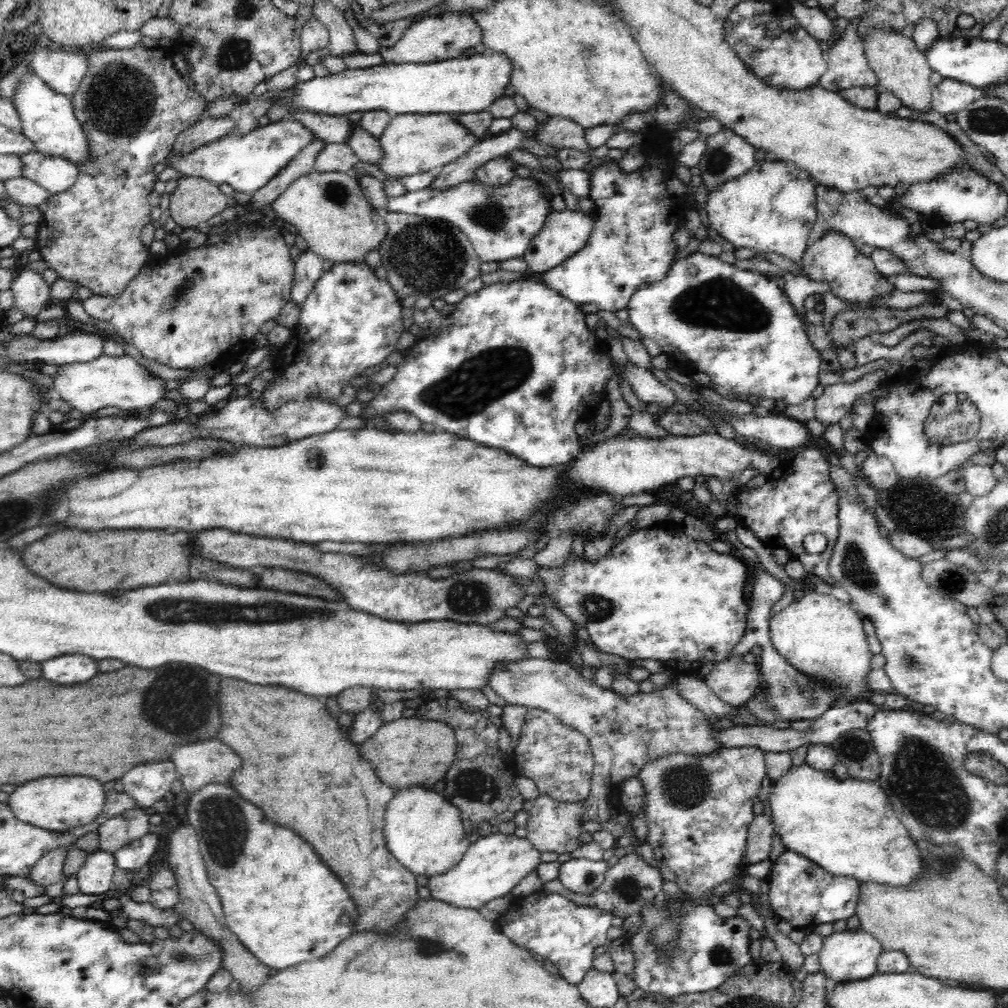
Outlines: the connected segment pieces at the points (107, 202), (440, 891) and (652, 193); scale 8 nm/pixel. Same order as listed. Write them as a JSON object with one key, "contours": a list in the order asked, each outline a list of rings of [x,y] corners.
{"contours":[[[[138,45],[130,49],[104,49],[92,50],[87,55],[87,73],[85,78],[79,85],[78,90],[74,94],[70,94],[71,103],[74,107],[74,114],[78,117],[79,126],[82,127],[83,136],[87,143],[89,159],[87,161],[80,161],[77,165],[78,176],[74,184],[57,195],[49,197],[48,208],[43,214],[43,219],[39,222],[37,238],[35,239],[35,248],[40,252],[43,262],[46,262],[48,268],[53,268],[63,280],[75,282],[79,287],[88,288],[92,295],[95,293],[99,296],[114,297],[123,292],[127,288],[129,282],[136,276],[139,269],[146,264],[149,259],[149,247],[142,243],[140,239],[140,230],[151,221],[150,210],[153,208],[148,203],[148,195],[153,191],[154,183],[156,182],[154,175],[154,166],[158,162],[162,162],[163,158],[167,156],[168,150],[174,146],[174,141],[177,136],[185,131],[187,128],[193,126],[195,122],[202,119],[205,114],[207,105],[206,99],[195,94],[190,90],[189,85],[183,80],[180,72],[172,62],[172,52],[160,46],[148,48],[144,45]]],[[[491,834],[470,843],[458,864],[446,872],[428,877],[431,897],[458,908],[479,909],[494,899],[508,895],[541,863],[540,851],[527,838],[515,834]]],[[[610,160],[594,167],[589,172],[589,197],[594,203],[593,229],[584,248],[567,258],[562,264],[551,268],[539,277],[548,288],[570,299],[578,306],[595,304],[599,310],[616,313],[627,309],[631,297],[651,281],[660,281],[667,276],[676,256],[674,232],[680,227],[679,198],[672,196],[666,187],[671,173],[658,166],[643,165],[633,172],[624,173],[618,162]]]]}

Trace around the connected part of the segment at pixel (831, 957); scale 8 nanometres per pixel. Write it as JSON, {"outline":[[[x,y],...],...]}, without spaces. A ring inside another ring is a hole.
{"outline":[[[846,929],[840,932],[834,931],[823,939],[823,945],[819,951],[821,970],[828,978],[829,983],[860,982],[869,979],[870,975],[877,972],[877,960],[883,951],[881,942],[862,929]]]}

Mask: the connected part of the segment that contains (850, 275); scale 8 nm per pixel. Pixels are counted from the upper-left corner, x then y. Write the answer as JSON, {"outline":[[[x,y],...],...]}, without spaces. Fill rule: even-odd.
{"outline":[[[826,232],[824,238],[810,243],[800,260],[802,276],[814,282],[826,282],[828,290],[832,286],[832,294],[846,298],[848,302],[864,302],[876,296],[884,296],[892,292],[896,286],[888,278],[876,270],[874,261],[860,253],[854,241],[840,233]]]}

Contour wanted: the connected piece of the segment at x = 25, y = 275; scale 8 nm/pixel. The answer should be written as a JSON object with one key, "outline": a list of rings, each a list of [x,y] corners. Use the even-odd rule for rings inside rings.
{"outline":[[[25,267],[14,281],[14,307],[25,313],[25,317],[36,318],[42,309],[50,306],[50,290],[42,273]]]}

